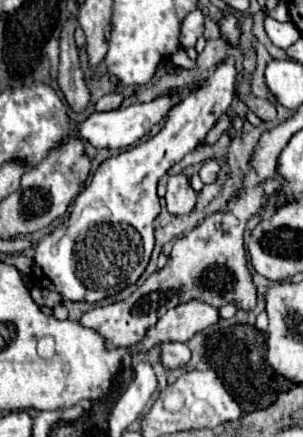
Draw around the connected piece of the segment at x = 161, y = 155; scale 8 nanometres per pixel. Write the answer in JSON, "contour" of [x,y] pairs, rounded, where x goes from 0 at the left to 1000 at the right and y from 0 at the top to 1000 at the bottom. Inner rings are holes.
{"contour":[[[769,142],[710,151],[624,220],[551,256],[518,311],[347,366],[300,421],[254,449],[234,499],[116,563],[112,602],[215,686],[314,696],[452,645],[492,604],[512,554],[505,503],[525,490],[518,416],[578,371],[637,348],[756,252],[776,220],[776,174],[782,156]]]}

